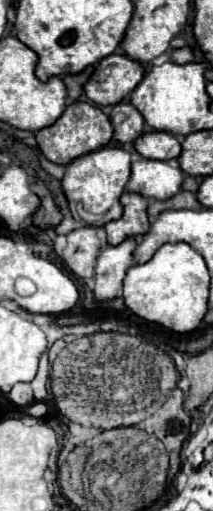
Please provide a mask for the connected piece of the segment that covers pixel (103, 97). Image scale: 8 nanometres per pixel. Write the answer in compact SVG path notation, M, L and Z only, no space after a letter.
M110 54L108 58L102 58L84 86L86 96L98 104L98 106L114 106L120 104L146 76L146 68L128 58Z

